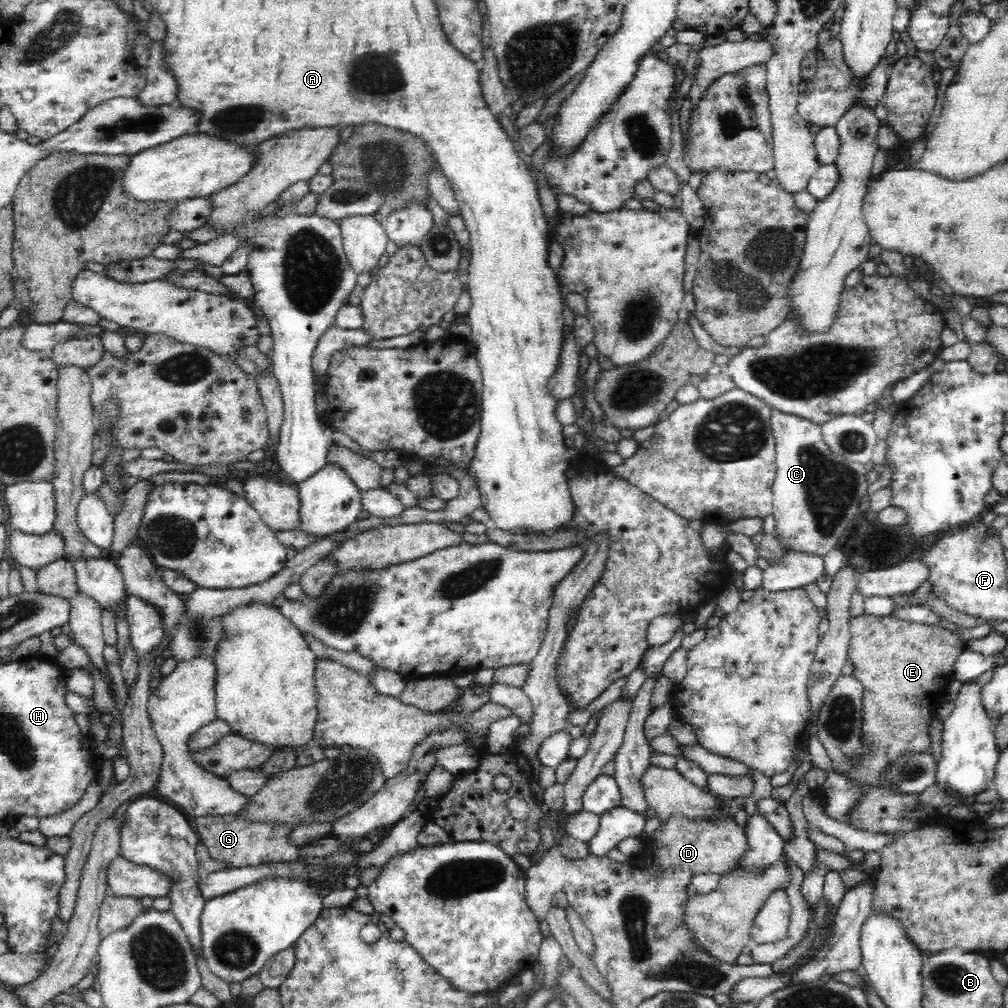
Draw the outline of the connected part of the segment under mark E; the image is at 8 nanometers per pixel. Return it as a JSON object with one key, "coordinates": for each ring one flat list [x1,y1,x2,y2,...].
{"coordinates":[[864,613,853,618,848,660,853,667,851,675,859,680,864,688,862,741,867,750,855,761,857,762,855,768,848,775,843,775,846,780,859,786,861,790,857,801,852,803,852,810,848,810,843,818,850,823,852,828,870,832,870,834,880,834,884,830,882,827,884,818,906,820,918,806,924,805,920,799,920,793,896,791,896,787,884,779,884,774,899,760,899,757,915,753,924,755,927,754,926,752,931,752,932,720,934,716,937,716,938,706,942,703,948,684,955,679,953,666,969,645,960,636,941,626,912,623,892,614,877,616]]}

